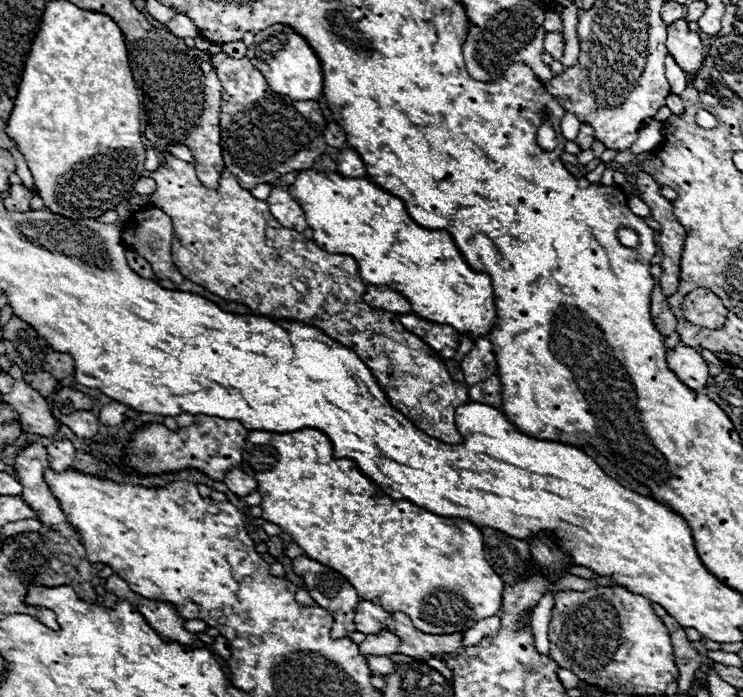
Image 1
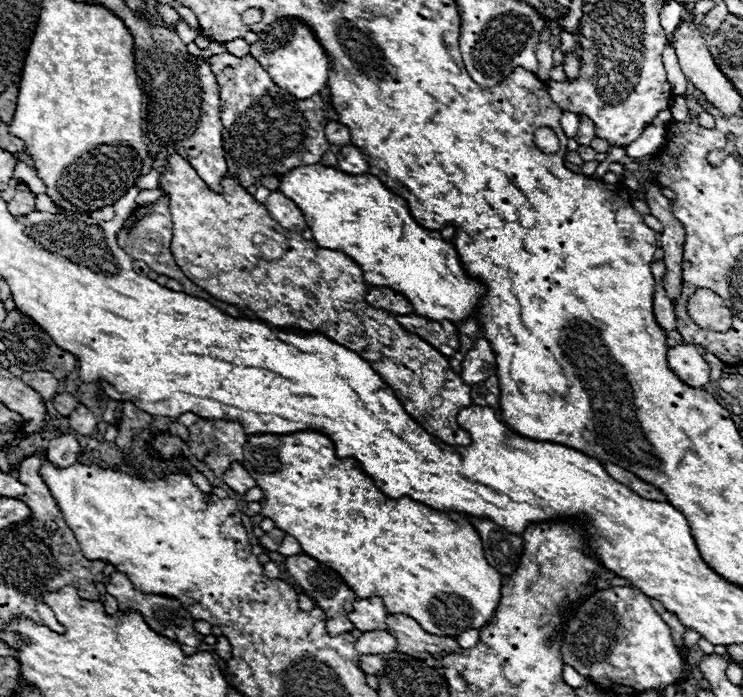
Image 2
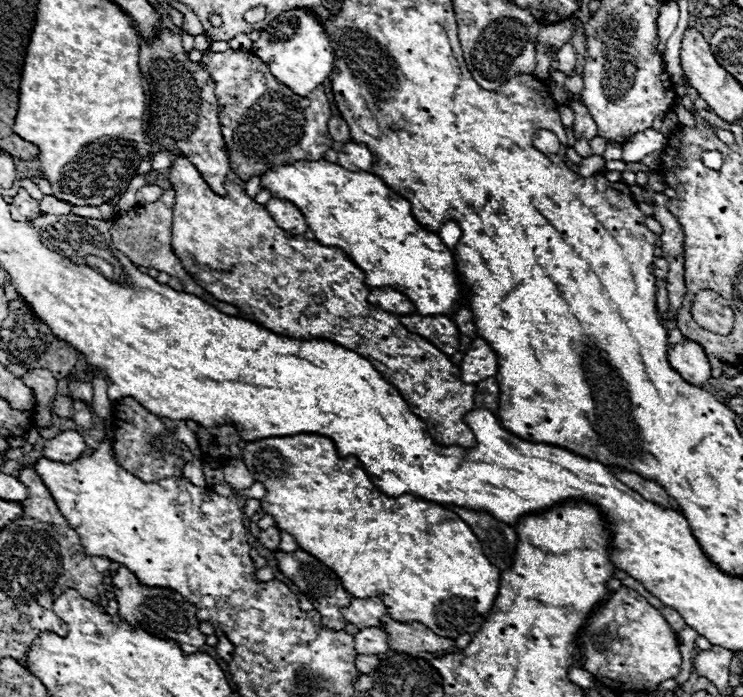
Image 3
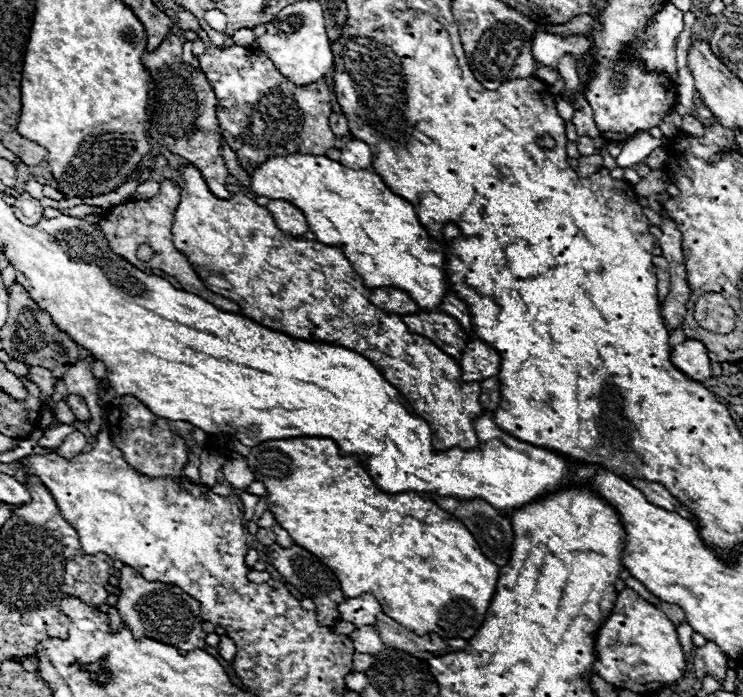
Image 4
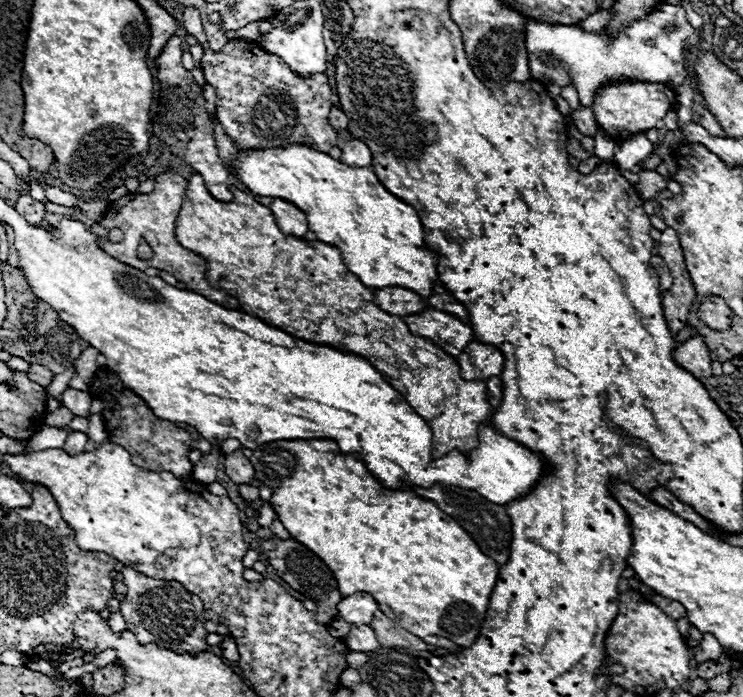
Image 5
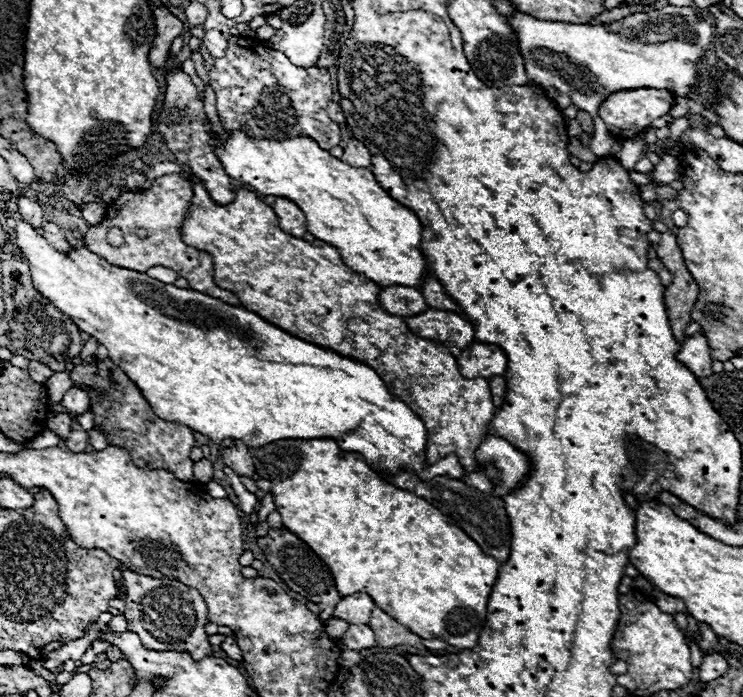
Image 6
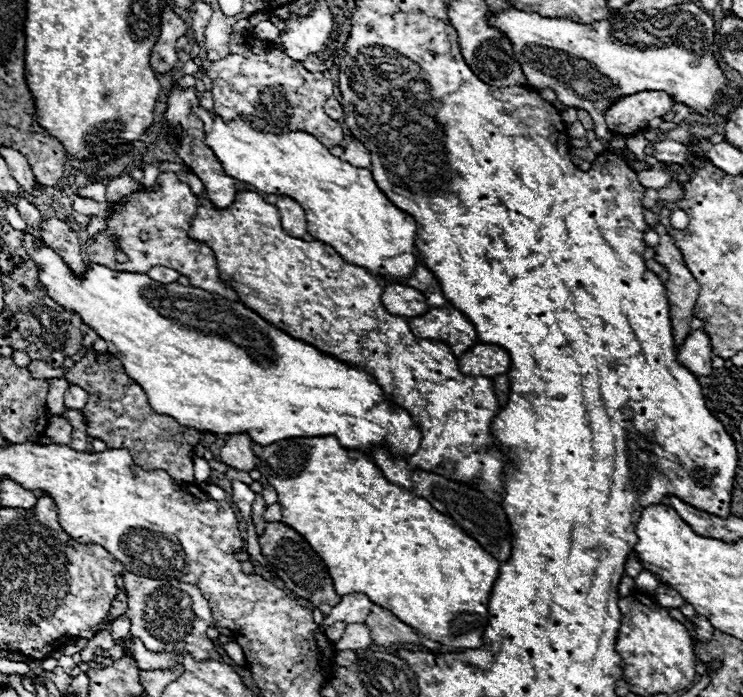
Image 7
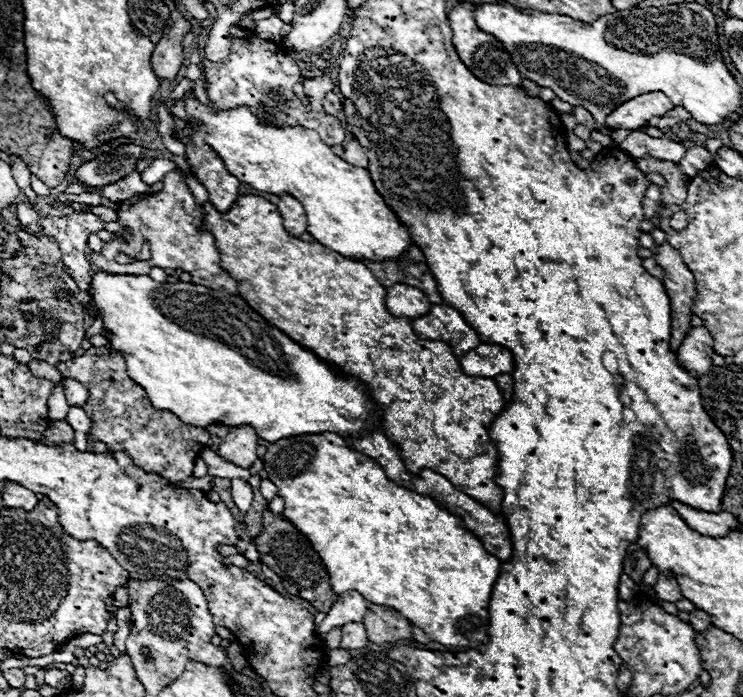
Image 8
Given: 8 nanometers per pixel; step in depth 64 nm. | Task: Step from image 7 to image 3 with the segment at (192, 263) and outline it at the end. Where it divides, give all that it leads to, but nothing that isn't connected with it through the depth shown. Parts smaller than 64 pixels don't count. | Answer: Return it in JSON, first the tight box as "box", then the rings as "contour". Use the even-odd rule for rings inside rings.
{"box":[112,188,238,316],"contour":[[[168,188],[162,192],[162,196],[152,202],[152,204],[144,204],[144,206],[134,206],[128,214],[120,216],[116,226],[112,228],[112,242],[114,246],[124,252],[136,266],[146,266],[146,268],[156,268],[160,272],[166,272],[174,278],[178,278],[182,284],[184,284],[184,290],[188,294],[194,294],[202,300],[206,300],[208,304],[216,306],[220,312],[226,312],[226,314],[232,314],[232,316],[238,316],[238,308],[234,306],[228,306],[220,300],[216,300],[212,294],[208,294],[202,286],[198,286],[194,282],[194,278],[182,268],[180,260],[176,258],[176,254],[172,252],[172,234],[170,234],[170,226],[172,226],[172,206],[174,206],[174,190]]]}

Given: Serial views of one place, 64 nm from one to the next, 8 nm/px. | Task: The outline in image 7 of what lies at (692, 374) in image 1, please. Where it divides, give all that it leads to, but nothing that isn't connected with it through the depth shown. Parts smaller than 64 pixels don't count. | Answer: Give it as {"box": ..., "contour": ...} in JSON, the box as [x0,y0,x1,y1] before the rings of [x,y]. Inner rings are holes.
{"box":[678,330,712,376],"contour":[[[704,330],[686,336],[684,344],[678,348],[678,362],[696,376],[708,376],[712,372],[712,346]]]}

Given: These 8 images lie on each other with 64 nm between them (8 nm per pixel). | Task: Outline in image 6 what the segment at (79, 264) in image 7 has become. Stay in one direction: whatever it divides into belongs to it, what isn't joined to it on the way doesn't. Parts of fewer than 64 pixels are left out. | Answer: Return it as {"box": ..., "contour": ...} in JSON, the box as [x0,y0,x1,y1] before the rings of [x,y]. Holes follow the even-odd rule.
{"box":[42,222,70,250],"contour":[[[46,222],[44,226],[42,226],[42,234],[44,234],[44,238],[56,248],[56,250],[68,250],[70,248],[70,244],[68,244],[68,240],[64,238],[64,232],[56,226],[56,224],[52,224],[52,222]]]}

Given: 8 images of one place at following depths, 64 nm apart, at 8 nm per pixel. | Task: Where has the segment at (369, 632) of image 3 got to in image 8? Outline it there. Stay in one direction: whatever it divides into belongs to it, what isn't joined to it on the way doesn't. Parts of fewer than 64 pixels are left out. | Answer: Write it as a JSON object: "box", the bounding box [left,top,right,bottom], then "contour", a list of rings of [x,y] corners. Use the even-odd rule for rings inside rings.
{"box":[340,622,368,650],"contour":[[[350,622],[346,626],[342,626],[342,642],[340,648],[342,650],[356,650],[356,648],[364,648],[368,646],[368,636],[366,636],[366,628],[360,622]]]}

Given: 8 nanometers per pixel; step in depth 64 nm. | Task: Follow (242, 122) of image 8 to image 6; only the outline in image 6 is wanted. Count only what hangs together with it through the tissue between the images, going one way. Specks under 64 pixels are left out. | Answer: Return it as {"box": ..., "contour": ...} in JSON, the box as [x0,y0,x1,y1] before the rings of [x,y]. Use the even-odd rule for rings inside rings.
{"box":[212,132,430,288],"contour":[[[232,132],[222,146],[212,138],[212,146],[228,176],[252,186],[254,192],[280,196],[296,202],[308,222],[308,232],[318,240],[338,248],[344,264],[364,272],[368,280],[388,284],[408,284],[416,288],[420,276],[430,272],[420,250],[422,224],[418,216],[396,202],[376,182],[372,170],[354,168],[330,156],[308,136],[288,140],[254,140],[244,132]]]}

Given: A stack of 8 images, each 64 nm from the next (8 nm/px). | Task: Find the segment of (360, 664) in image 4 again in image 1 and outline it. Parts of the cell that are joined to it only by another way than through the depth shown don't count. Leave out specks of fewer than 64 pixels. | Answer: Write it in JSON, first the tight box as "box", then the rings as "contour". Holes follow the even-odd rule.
{"box":[368,656,396,676],"contour":[[[368,656],[368,666],[374,676],[388,676],[388,672],[396,670],[396,664],[386,656]]]}

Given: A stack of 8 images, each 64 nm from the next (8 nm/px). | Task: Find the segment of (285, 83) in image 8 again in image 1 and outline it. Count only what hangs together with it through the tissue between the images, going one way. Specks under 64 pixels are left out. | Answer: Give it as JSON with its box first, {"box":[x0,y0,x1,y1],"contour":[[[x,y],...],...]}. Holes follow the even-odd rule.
{"box":[212,52,328,190],"contour":[[[220,52],[212,56],[212,66],[224,88],[220,112],[222,160],[244,190],[278,180],[294,170],[306,170],[326,152],[328,146],[322,134],[328,122],[316,102],[296,102],[272,92],[264,76],[248,62],[248,58],[234,60]],[[256,104],[262,104],[260,116],[256,116]]]}

